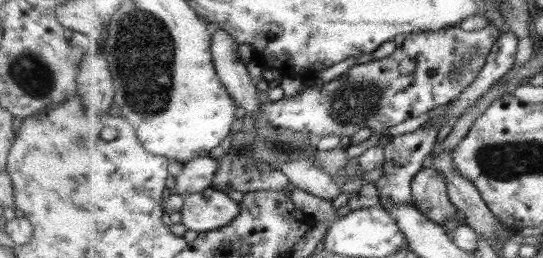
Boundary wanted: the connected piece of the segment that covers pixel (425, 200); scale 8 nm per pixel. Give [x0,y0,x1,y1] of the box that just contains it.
[412,164,459,224]

